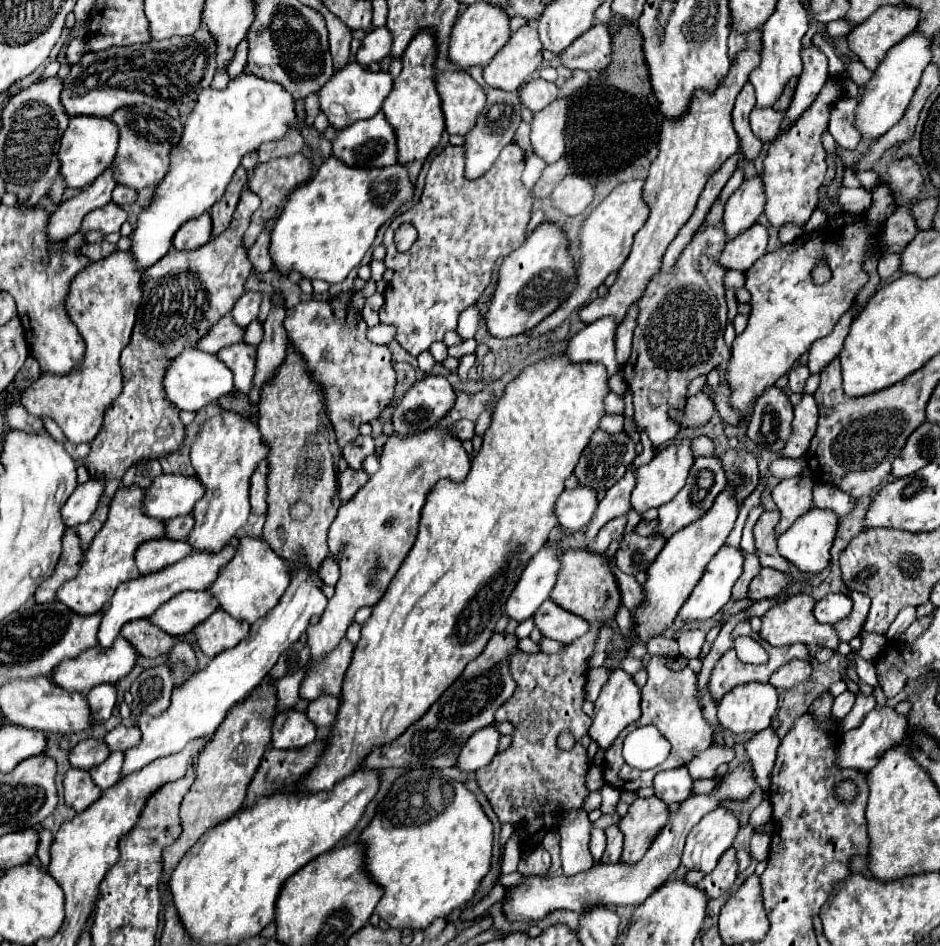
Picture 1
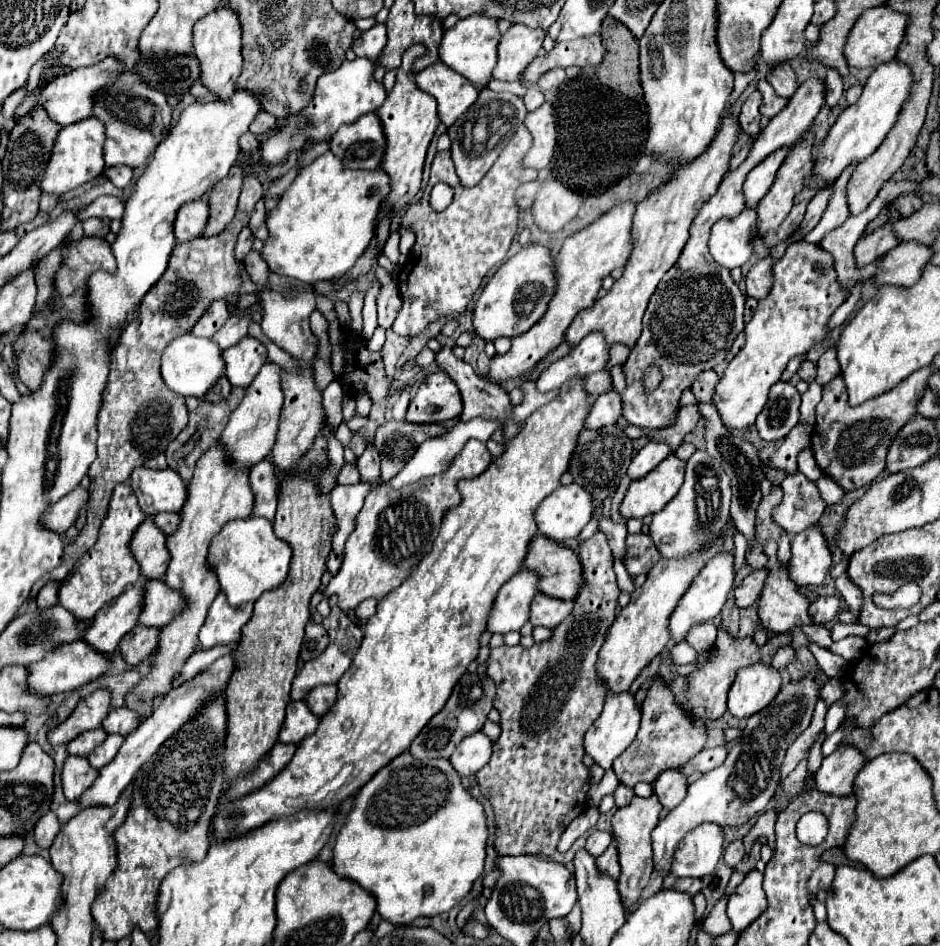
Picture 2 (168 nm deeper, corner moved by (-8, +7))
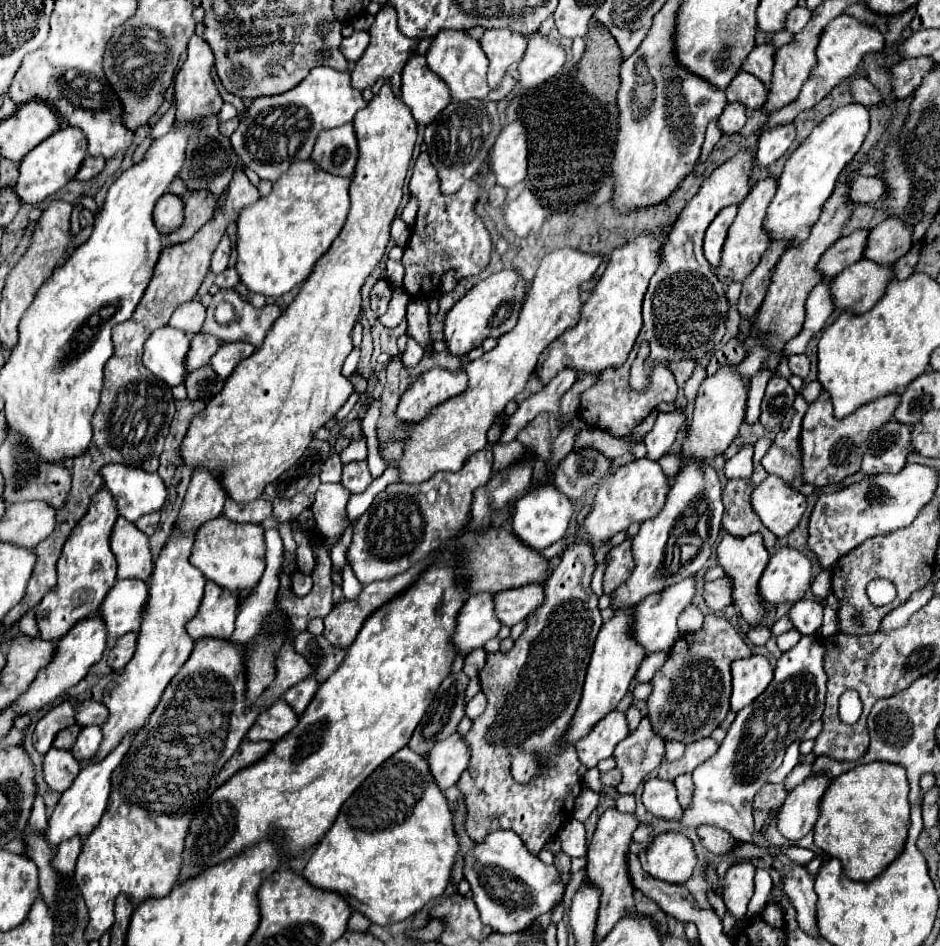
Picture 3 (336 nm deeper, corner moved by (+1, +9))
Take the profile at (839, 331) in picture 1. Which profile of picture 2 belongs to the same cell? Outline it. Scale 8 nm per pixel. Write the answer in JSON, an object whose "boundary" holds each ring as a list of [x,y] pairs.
{"boundary":[[[834,347],[828,349],[820,361],[818,361],[818,377],[816,377],[816,383],[818,385],[826,385],[830,383],[834,377],[838,377],[840,371],[838,371],[838,361],[836,361],[836,353],[834,353]]]}

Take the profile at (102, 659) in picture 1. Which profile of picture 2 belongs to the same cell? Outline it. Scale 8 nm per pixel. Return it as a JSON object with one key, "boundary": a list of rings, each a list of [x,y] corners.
{"boundary":[[[82,639],[72,641],[72,643],[64,643],[60,647],[56,647],[54,651],[50,651],[42,661],[38,663],[30,663],[28,669],[28,691],[34,695],[54,695],[54,693],[66,693],[66,691],[74,691],[94,679],[98,679],[106,669],[110,667],[110,661],[106,655],[94,651],[88,643],[84,643]]]}

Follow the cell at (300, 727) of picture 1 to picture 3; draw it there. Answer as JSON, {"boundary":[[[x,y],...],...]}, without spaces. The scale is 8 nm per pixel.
{"boundary":[[[281,699],[257,717],[257,721],[249,729],[247,737],[251,741],[263,741],[263,739],[279,741],[297,725],[297,719],[299,719],[297,713],[293,713],[289,703],[285,703],[285,699]]]}

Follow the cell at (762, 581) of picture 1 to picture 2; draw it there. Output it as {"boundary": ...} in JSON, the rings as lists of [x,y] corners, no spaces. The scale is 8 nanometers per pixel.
{"boundary":[[[766,569],[752,571],[752,573],[734,589],[734,605],[736,605],[738,609],[750,607],[750,605],[758,599],[758,595],[760,595],[760,591],[762,591],[762,587],[764,587],[766,575],[768,575]]]}

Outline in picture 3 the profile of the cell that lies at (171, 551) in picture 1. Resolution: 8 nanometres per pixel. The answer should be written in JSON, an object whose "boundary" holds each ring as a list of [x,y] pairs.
{"boundary":[[[117,519],[111,533],[111,551],[117,557],[117,579],[141,579],[147,581],[153,571],[153,555],[149,537],[137,529],[135,523]]]}

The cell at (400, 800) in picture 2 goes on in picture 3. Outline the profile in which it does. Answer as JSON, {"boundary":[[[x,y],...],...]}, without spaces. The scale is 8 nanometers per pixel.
{"boundary":[[[403,747],[381,763],[343,803],[333,827],[317,843],[317,851],[309,859],[303,877],[315,887],[343,895],[347,903],[369,917],[371,923],[391,925],[419,913],[429,901],[443,895],[451,881],[457,853],[459,839],[447,797],[437,789],[427,759],[413,753],[409,747]]]}

